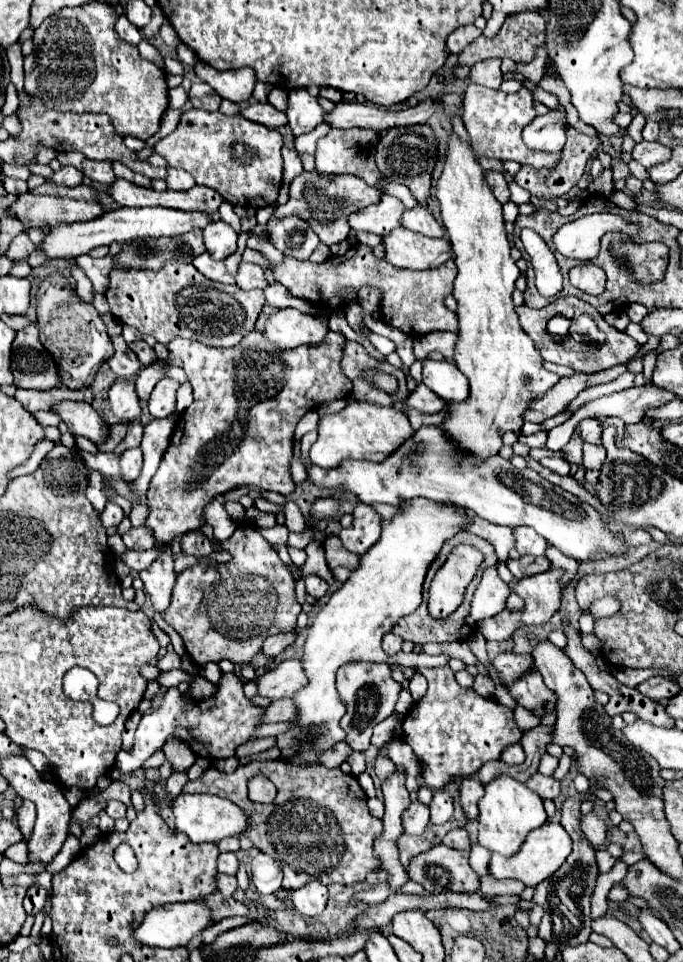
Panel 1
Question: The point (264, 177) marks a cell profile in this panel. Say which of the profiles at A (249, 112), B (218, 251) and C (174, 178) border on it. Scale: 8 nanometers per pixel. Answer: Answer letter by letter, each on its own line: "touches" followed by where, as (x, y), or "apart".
A: touches (258, 122)
B: apart
C: touches (186, 171)

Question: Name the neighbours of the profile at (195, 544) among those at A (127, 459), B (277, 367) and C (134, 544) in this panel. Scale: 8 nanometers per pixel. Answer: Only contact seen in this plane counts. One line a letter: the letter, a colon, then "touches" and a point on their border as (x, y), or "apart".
A: apart
B: touches (189, 531)
C: apart

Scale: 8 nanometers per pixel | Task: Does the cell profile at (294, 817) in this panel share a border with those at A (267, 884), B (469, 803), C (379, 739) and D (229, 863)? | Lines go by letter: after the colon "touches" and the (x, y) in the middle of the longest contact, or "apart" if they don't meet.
A: touches (277, 862)
B: apart
C: apart
D: apart

